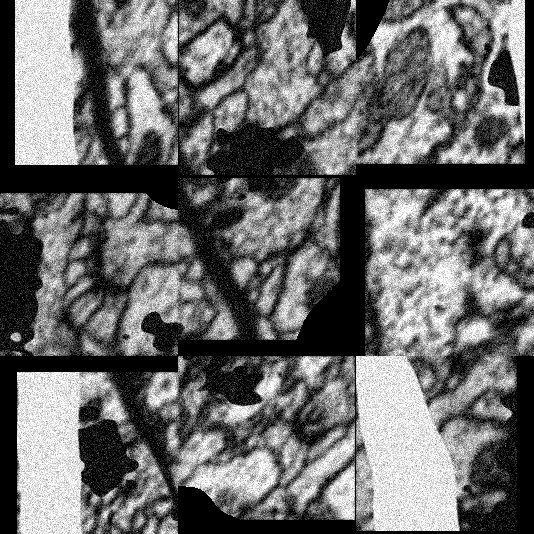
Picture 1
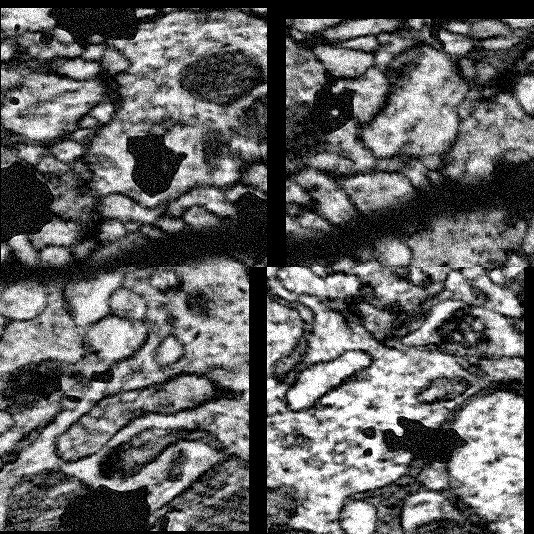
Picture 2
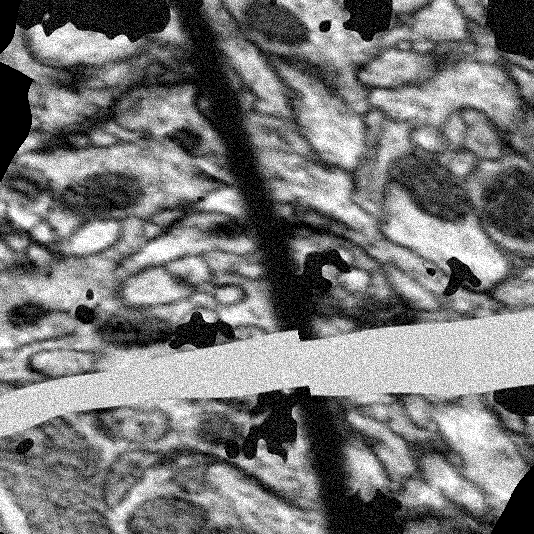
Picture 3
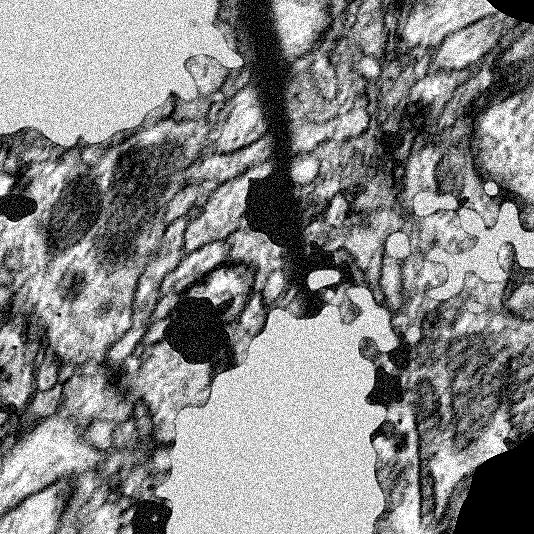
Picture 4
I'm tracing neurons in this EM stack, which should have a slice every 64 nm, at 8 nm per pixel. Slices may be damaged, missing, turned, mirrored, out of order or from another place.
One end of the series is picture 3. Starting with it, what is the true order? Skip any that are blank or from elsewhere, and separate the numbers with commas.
3, 1, 2, 4

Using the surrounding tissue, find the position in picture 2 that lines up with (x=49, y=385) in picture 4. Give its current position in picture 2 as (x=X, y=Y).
(x=59, y=155)

